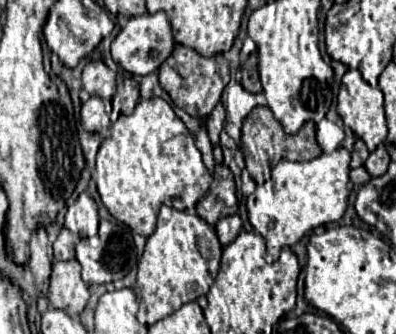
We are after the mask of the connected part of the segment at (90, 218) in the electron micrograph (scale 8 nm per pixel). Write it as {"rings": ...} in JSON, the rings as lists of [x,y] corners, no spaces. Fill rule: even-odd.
{"rings":[[[81,193],[77,201],[69,207],[65,215],[65,227],[77,237],[93,237],[97,233],[99,227],[97,205],[87,193]]]}

